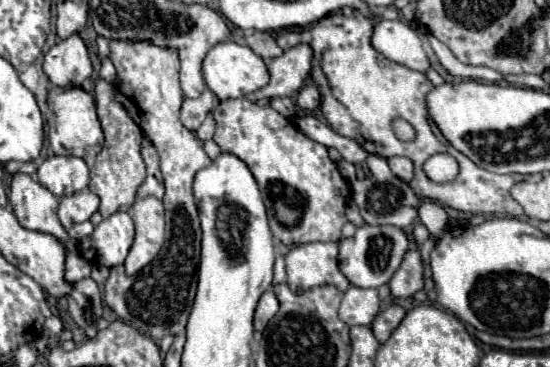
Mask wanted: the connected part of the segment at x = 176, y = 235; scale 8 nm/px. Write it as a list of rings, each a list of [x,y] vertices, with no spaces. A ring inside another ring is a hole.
[[[111,39],[109,57],[117,69],[115,101],[121,103],[129,117],[143,129],[143,135],[155,145],[161,159],[167,233],[163,249],[151,261],[151,267],[145,267],[135,275],[135,281],[125,275],[123,265],[111,269],[111,275],[105,281],[105,301],[125,323],[149,333],[153,339],[161,339],[169,333],[177,335],[185,331],[195,299],[201,227],[191,183],[195,173],[209,165],[211,159],[203,151],[203,141],[179,121],[183,93],[179,87],[177,51],[173,47],[157,47],[151,41]]]

